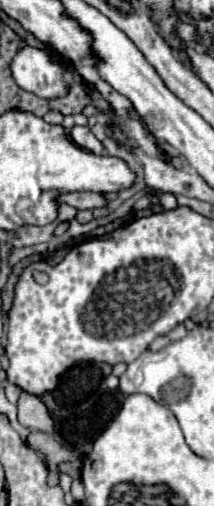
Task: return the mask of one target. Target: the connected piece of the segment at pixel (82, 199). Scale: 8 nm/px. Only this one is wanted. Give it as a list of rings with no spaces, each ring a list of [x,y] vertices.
[[[92,191],[66,193],[60,197],[60,201],[74,207],[74,209],[96,209],[96,207],[106,205],[106,199],[100,193],[92,193]]]

